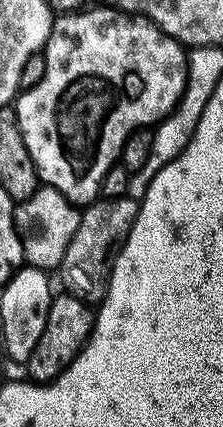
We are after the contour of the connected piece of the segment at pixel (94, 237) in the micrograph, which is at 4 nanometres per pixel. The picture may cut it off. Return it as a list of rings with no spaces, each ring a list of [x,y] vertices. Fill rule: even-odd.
[[[128,195],[114,200],[98,198],[82,211],[79,230],[75,230],[75,238],[71,238],[71,246],[67,246],[67,254],[59,269],[60,275],[65,275],[66,282],[73,287],[70,289],[81,290],[77,288],[88,286],[89,271],[92,270],[93,264],[97,268],[110,267],[110,257],[118,251],[119,245],[129,237],[129,231],[133,229],[138,207],[138,201]],[[84,248],[87,255],[94,256],[93,264],[85,257]]]

